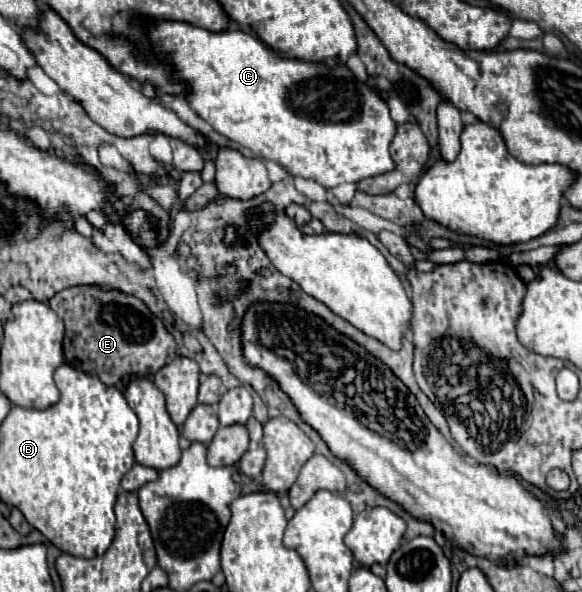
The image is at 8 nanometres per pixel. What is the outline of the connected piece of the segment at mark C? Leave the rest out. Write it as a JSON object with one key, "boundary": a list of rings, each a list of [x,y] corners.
{"boundary":[[[155,23],[155,25],[149,25],[149,39],[153,41],[155,49],[159,53],[165,53],[167,55],[167,63],[171,63],[173,67],[173,75],[179,77],[179,79],[187,79],[187,83],[191,83],[191,95],[187,95],[187,103],[191,105],[191,109],[201,117],[205,119],[217,133],[225,135],[227,139],[231,139],[233,143],[237,143],[241,149],[249,151],[251,155],[259,157],[259,159],[265,159],[265,161],[273,161],[277,165],[281,165],[289,175],[299,175],[299,177],[305,177],[305,179],[313,179],[317,181],[319,185],[327,187],[327,189],[333,189],[341,183],[359,183],[361,179],[367,179],[367,177],[375,177],[375,175],[381,175],[381,173],[387,173],[395,167],[391,155],[389,155],[389,143],[395,135],[395,123],[391,121],[391,115],[389,115],[389,107],[387,103],[379,97],[379,93],[375,89],[371,89],[369,83],[357,79],[347,65],[337,65],[337,67],[323,67],[323,65],[315,65],[315,63],[307,63],[307,61],[301,61],[301,59],[283,59],[279,57],[275,51],[271,51],[265,43],[261,43],[257,37],[245,33],[245,31],[237,31],[237,29],[229,29],[225,33],[211,33],[211,31],[205,31],[201,27],[195,27],[195,25],[189,25],[189,23]]]}

